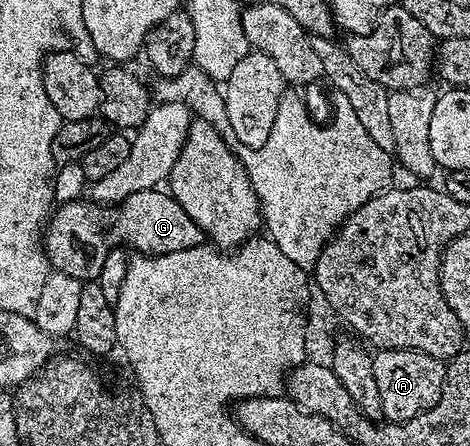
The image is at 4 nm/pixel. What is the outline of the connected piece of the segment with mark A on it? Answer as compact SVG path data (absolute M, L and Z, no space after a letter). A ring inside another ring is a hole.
M386 348L372 357L376 385L386 421L406 424L433 408L439 402L445 385L446 365L438 357L428 356L410 348Z

